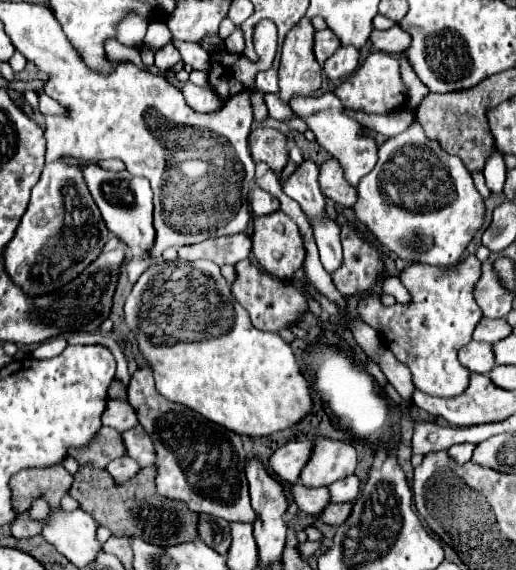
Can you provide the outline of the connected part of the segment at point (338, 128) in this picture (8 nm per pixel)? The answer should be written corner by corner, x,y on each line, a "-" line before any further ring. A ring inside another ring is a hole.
323,93
321,97
293,97
289,107
297,115
305,117
309,129
317,137
317,143
321,147
325,147
327,153
339,161
339,165
343,167
343,175
345,175
347,183
357,187
361,177
365,177
377,163
377,143
375,143
375,139
371,135
367,135
365,129
357,121
353,121
347,115
341,113
341,101
335,93
-
309,101
313,101
313,105
315,105
315,109
313,109
315,113
311,117
309,117

